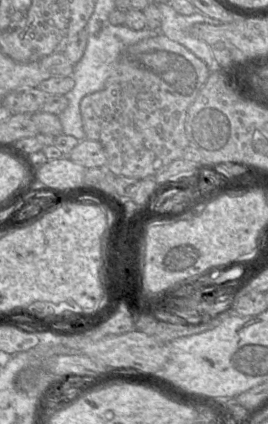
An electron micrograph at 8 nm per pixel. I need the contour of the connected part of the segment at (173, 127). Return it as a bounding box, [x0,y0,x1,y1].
[80,32,209,180]

